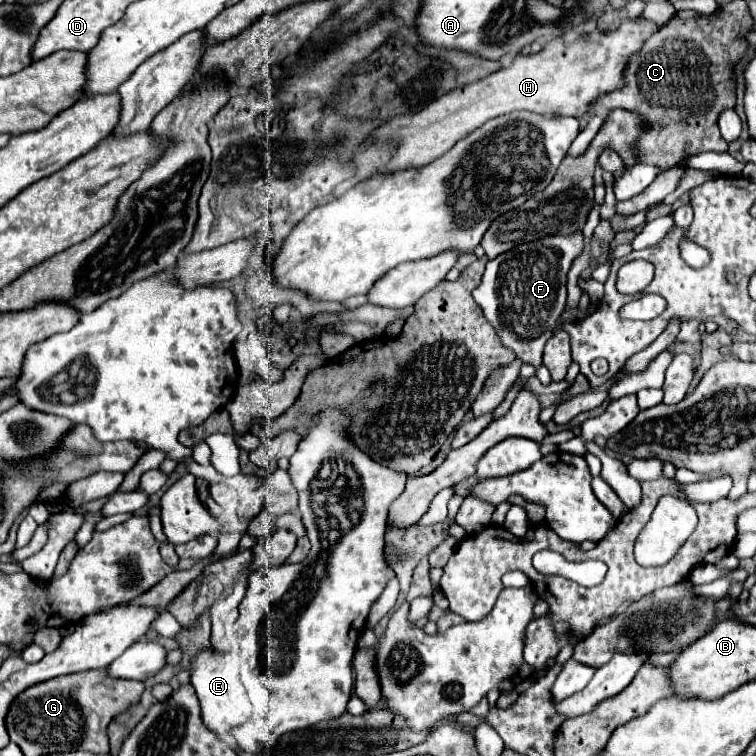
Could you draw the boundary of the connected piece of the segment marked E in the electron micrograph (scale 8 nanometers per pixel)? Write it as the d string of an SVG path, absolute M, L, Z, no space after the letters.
M213 649L199 653L191 667L191 685L201 703L203 725L219 737L229 735L231 729L243 725L253 713L253 705L239 679L239 657L235 653L215 653Z

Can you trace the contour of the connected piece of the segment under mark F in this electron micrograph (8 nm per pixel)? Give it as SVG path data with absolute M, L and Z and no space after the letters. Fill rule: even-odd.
M583 233L551 235L515 249L487 263L481 285L473 291L485 317L499 331L505 347L513 349L521 361L533 367L541 365L543 345L555 333L555 321L565 309L567 271L583 249Z

